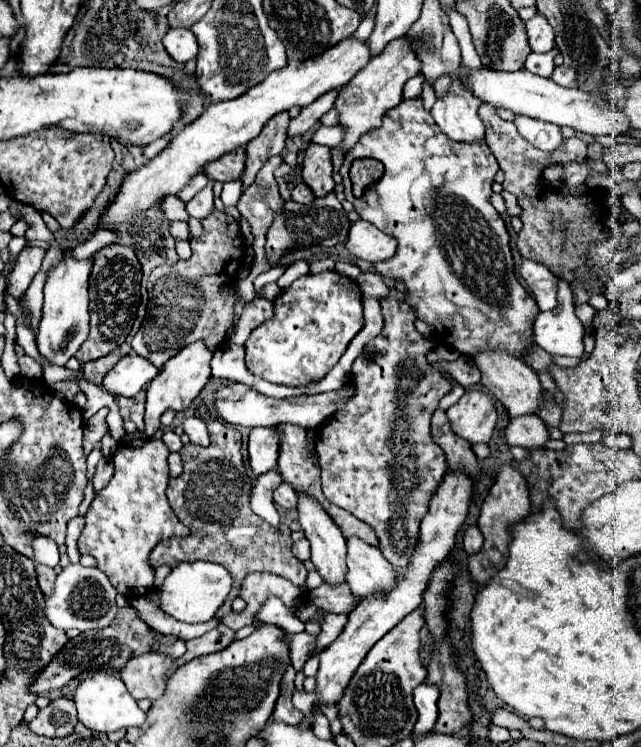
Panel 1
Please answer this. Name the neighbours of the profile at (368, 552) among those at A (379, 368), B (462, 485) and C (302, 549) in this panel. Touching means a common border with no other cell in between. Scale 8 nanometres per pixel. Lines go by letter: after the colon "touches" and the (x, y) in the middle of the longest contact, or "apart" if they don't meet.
A: touches (388, 560)
B: touches (384, 592)
C: apart

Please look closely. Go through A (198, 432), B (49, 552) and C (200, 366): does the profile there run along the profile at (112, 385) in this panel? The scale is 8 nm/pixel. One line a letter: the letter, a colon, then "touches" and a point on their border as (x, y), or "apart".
A: apart
B: apart
C: touches (151, 379)

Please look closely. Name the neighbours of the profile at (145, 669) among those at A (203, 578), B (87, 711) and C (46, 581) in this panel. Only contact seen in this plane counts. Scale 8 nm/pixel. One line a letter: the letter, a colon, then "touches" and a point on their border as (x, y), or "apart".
A: apart
B: touches (126, 686)
C: apart

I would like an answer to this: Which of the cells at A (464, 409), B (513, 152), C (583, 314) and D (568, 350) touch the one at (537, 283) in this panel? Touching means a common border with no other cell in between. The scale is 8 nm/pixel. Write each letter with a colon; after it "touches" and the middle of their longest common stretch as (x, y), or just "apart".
A: apart
B: touches (542, 264)
C: apart
D: touches (556, 297)

